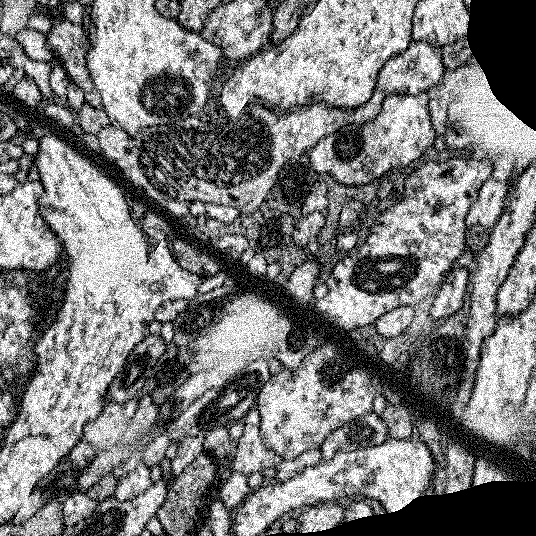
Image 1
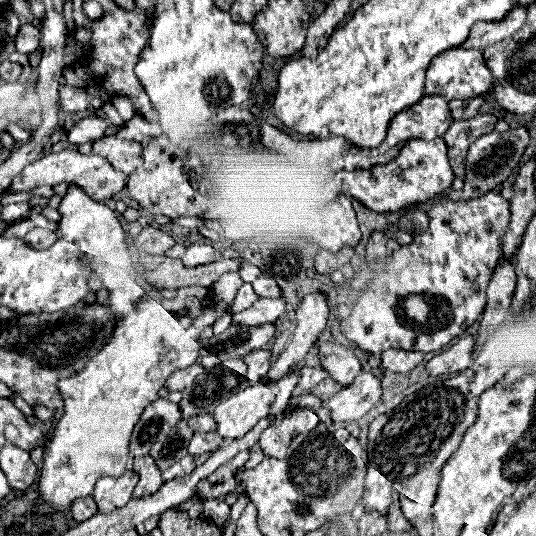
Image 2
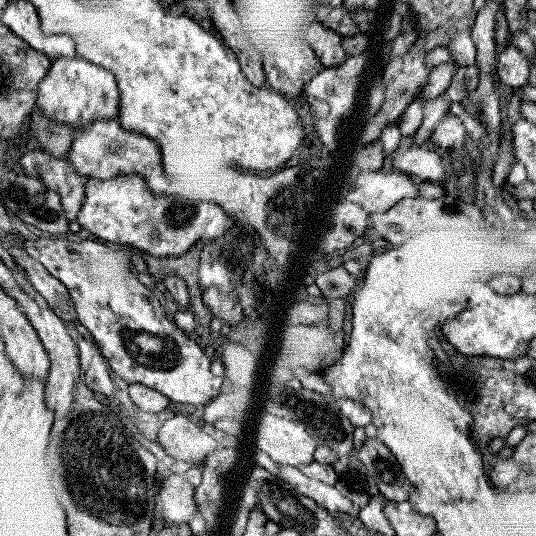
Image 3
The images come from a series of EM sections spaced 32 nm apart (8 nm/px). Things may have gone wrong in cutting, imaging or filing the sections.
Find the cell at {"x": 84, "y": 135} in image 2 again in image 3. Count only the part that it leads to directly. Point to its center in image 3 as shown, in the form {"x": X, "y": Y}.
{"x": 418, "y": 161}

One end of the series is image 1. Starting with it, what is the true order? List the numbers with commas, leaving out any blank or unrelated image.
1, 3, 2

